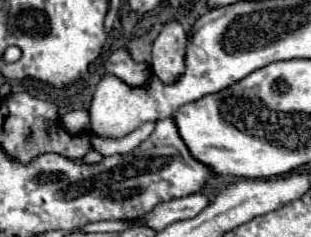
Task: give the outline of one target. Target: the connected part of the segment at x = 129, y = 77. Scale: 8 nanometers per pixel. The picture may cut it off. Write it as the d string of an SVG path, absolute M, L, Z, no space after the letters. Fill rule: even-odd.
M116 50L106 62L106 74L114 74L130 86L142 86L150 78L148 64L136 64L126 50Z

